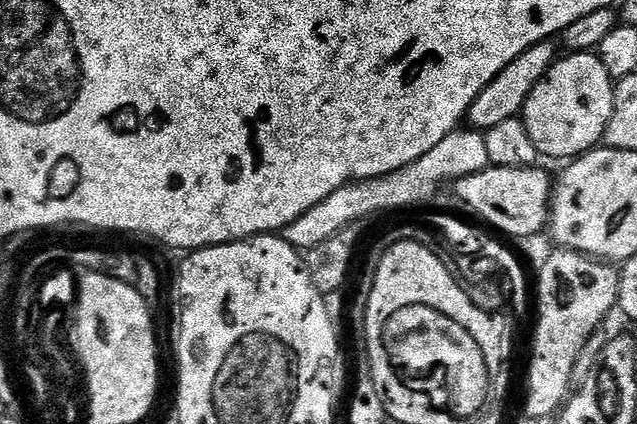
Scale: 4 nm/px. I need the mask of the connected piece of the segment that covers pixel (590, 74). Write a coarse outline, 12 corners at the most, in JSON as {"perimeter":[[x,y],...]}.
{"perimeter":[[573,53],[534,86],[523,122],[538,156],[606,138],[615,80]]}

